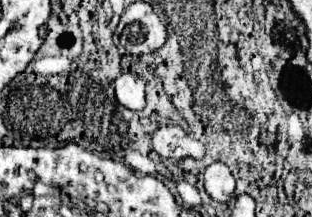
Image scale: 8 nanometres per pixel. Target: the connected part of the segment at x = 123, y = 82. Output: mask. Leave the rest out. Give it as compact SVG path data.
M120 74L114 82L116 86L116 100L126 106L128 110L142 110L144 108L144 82L136 74Z

